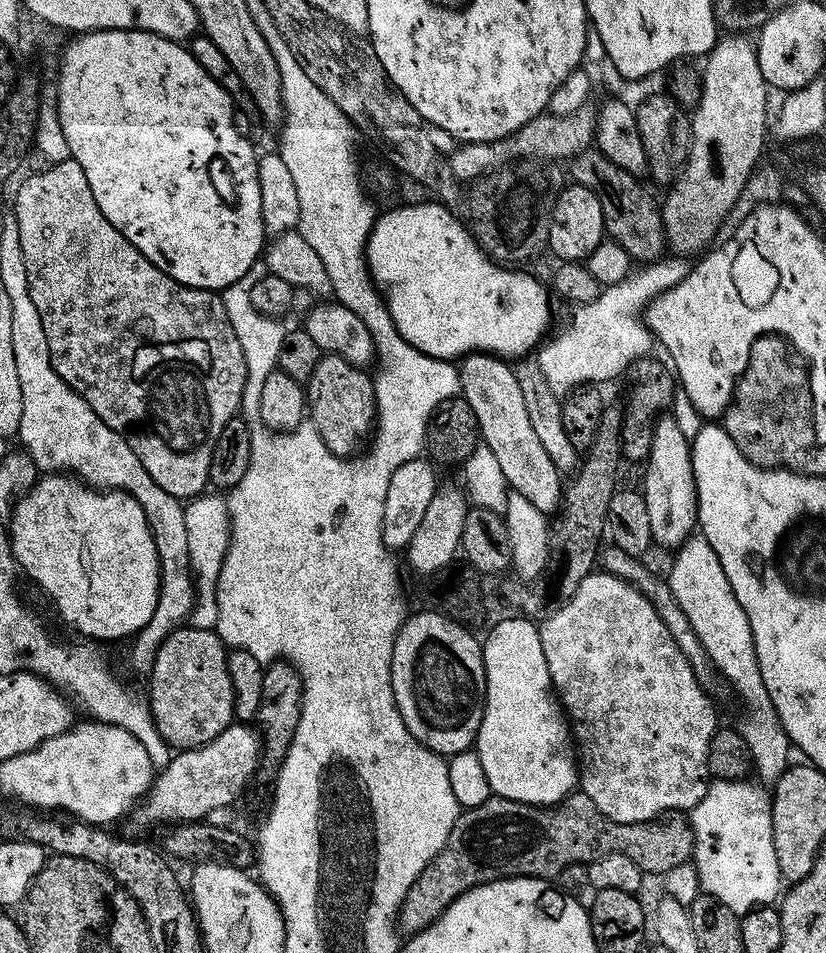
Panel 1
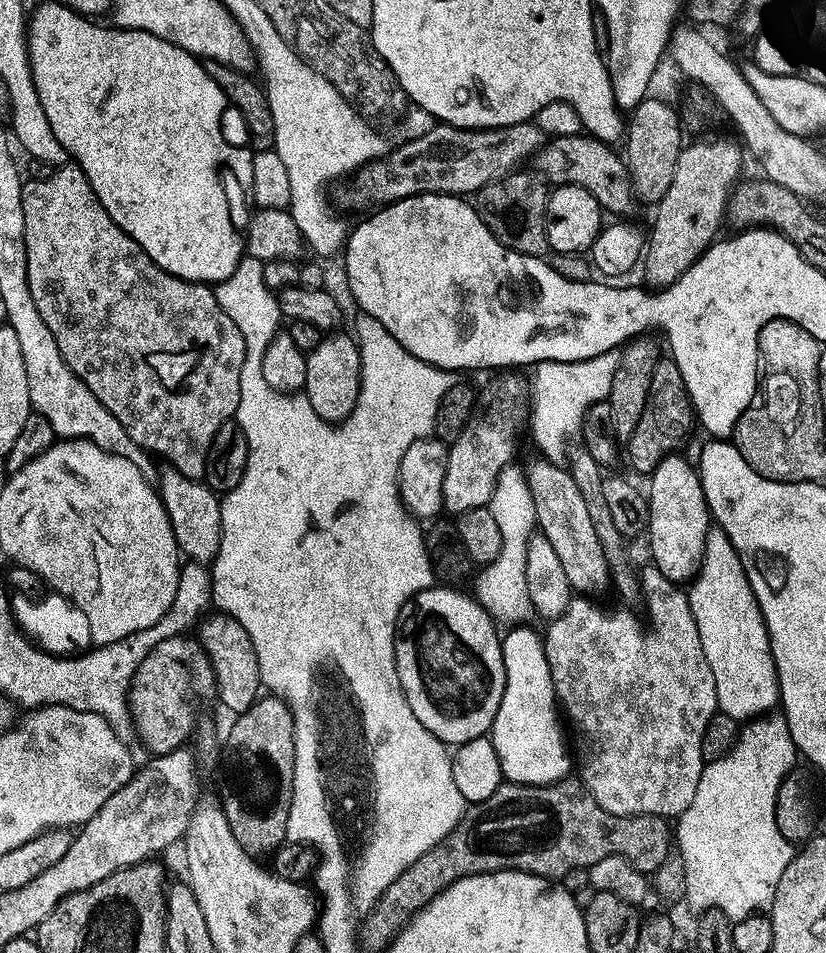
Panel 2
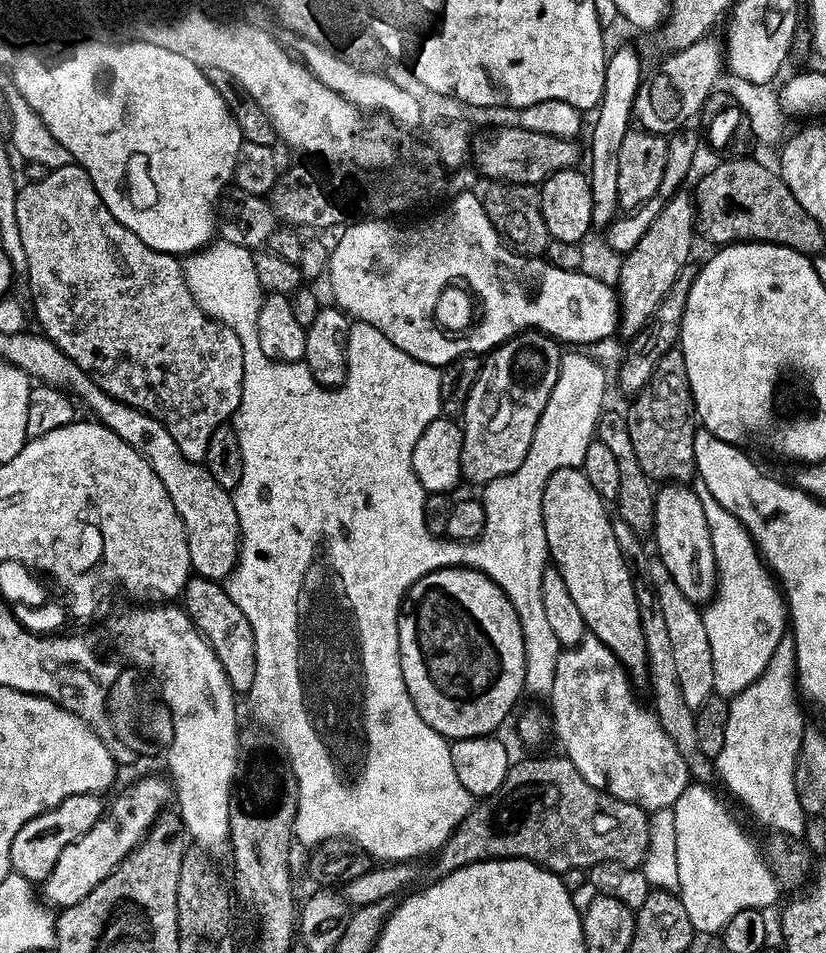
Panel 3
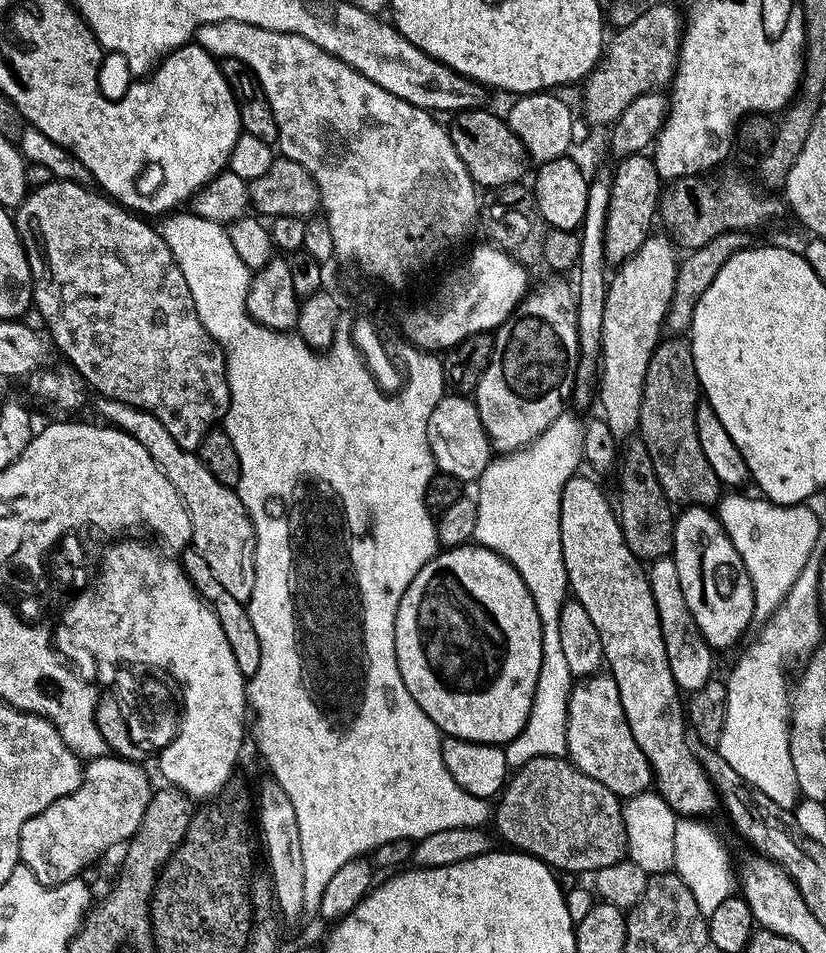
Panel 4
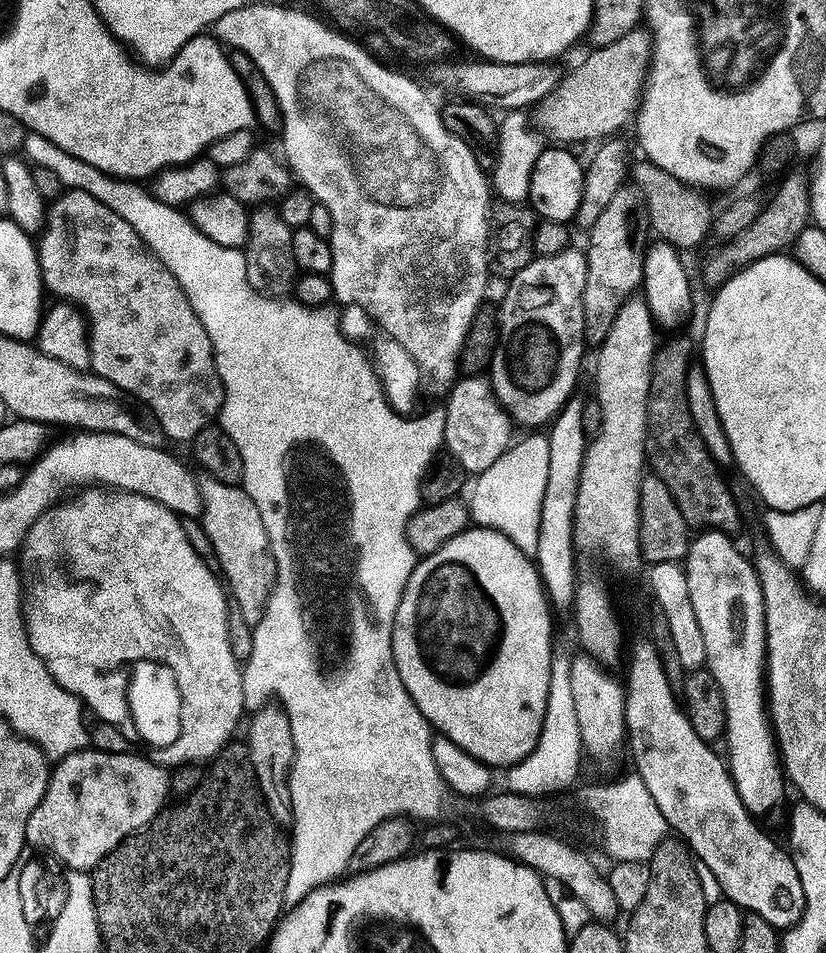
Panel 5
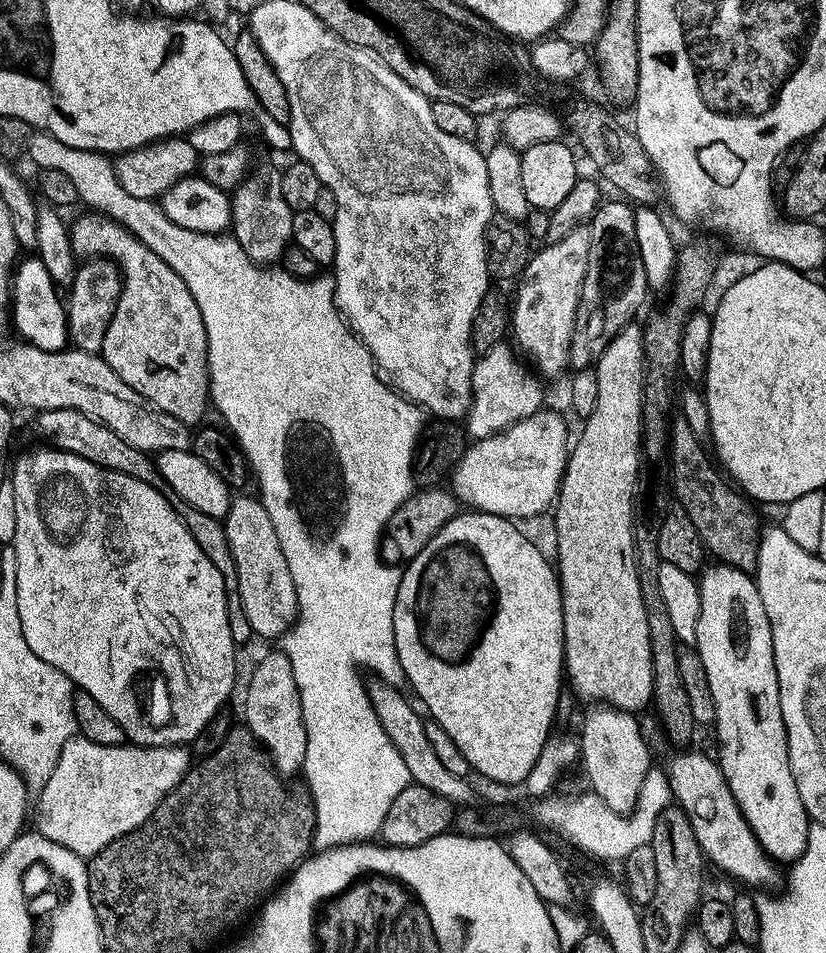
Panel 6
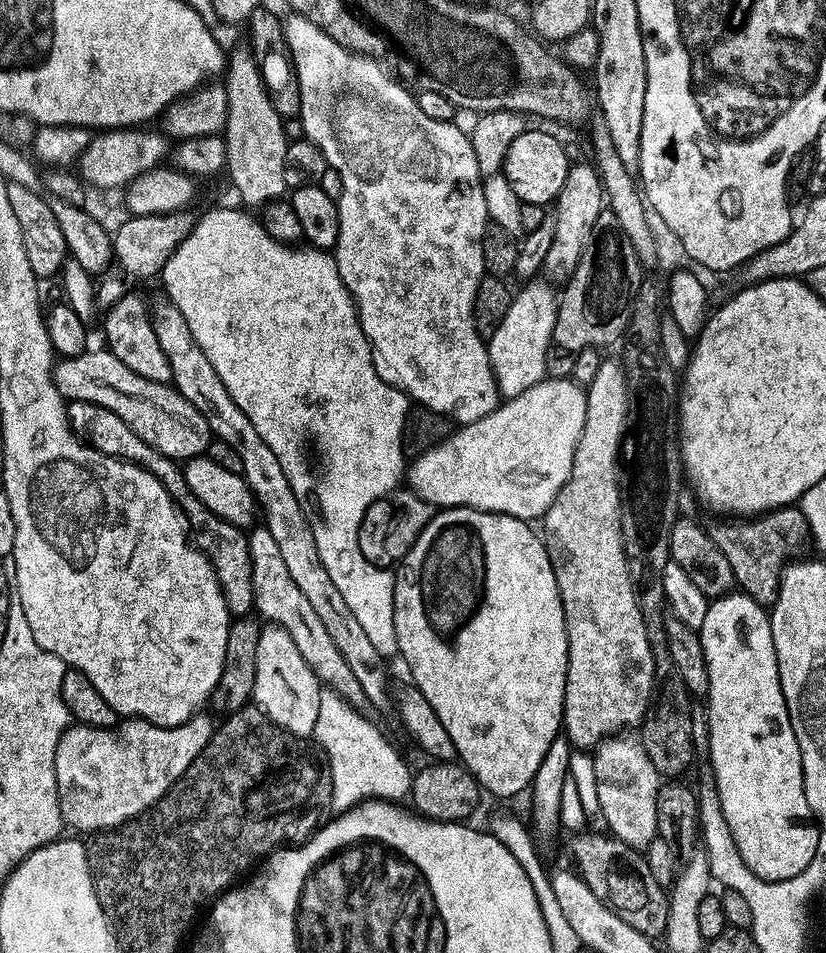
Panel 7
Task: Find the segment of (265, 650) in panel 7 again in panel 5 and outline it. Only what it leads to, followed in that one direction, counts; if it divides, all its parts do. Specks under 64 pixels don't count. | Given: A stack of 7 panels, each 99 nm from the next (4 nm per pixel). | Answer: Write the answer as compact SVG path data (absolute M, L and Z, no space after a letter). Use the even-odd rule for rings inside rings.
M265 706L254 712L252 725L248 728L246 743L250 762L254 766L256 786L260 789L266 810L278 826L292 823L292 799L288 785L288 773L295 757L294 742L291 738L290 722L280 706Z

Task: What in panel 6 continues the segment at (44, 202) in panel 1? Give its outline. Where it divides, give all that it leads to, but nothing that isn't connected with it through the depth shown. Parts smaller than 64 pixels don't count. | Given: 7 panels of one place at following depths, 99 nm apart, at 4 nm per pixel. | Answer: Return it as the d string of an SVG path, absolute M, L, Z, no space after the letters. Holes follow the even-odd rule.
M86 212L86 215L80 217L76 224L71 225L70 231L70 242L75 255L80 258L107 258L113 260L117 265L122 277L122 290L120 294L120 300L117 302L116 310L113 314L113 320L109 324L109 328L106 330L106 336L104 340L104 346L102 349L102 355L104 361L116 371L116 379L121 380L126 386L130 386L135 392L142 398L146 398L148 403L157 404L162 410L166 410L174 418L178 418L186 426L193 426L204 416L204 407L209 407L210 404L210 388L206 383L206 372L203 367L200 368L188 368L188 364L184 359L188 356L188 351L195 346L196 340L201 339L204 331L204 324L200 317L200 311L198 310L194 298L191 296L186 285L183 284L182 278L178 278L177 274L174 273L173 268L168 263L162 261L162 258L158 254L154 254L149 247L146 247L140 239L138 239L132 232L129 232L125 226L117 223L111 217L105 216L103 213L97 212Z

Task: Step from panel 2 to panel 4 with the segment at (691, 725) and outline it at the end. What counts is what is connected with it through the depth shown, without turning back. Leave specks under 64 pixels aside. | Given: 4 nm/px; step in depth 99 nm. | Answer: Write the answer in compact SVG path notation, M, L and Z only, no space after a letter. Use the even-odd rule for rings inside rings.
M660 556L654 560L648 568L649 584L655 596L656 608L662 616L668 614L669 608L674 608L680 623L677 624L674 634L672 632L665 635L667 642L667 658L671 662L671 672L674 674L677 687L684 692L693 692L701 689L708 680L713 677L711 649L704 640L704 636L696 630L693 616L682 595L681 582L678 581L677 567L670 556ZM595 676L575 685L567 706L567 755L576 768L588 777L601 782L607 789L621 798L631 798L647 791L653 783L652 768L648 759L638 749L630 733L629 723L622 710L617 686L610 676Z

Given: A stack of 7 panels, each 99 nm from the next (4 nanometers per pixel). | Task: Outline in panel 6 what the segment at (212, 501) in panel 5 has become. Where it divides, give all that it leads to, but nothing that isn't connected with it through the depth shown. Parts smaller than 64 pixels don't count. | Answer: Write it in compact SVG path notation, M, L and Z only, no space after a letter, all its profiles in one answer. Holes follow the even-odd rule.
M237 495L222 523L236 563L242 608L246 610L253 633L259 637L270 635L272 628L291 629L299 610L298 594L287 566L284 547L278 542L277 531L260 500L255 495Z

